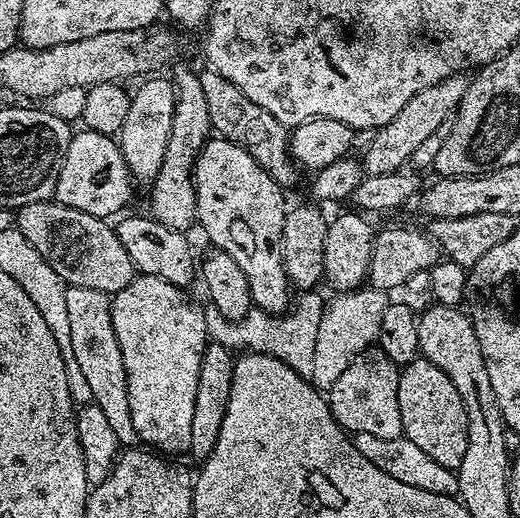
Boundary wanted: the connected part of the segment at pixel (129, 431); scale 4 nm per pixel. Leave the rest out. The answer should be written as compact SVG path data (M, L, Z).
M69 287L66 292L68 300L68 321L72 331L72 352L80 363L80 372L86 381L85 389L90 390L93 405L104 412L112 432L116 432L119 443L126 448L139 445L136 424L132 424L132 408L128 404L128 380L124 368L124 356L112 328L111 295L96 292L92 288Z

